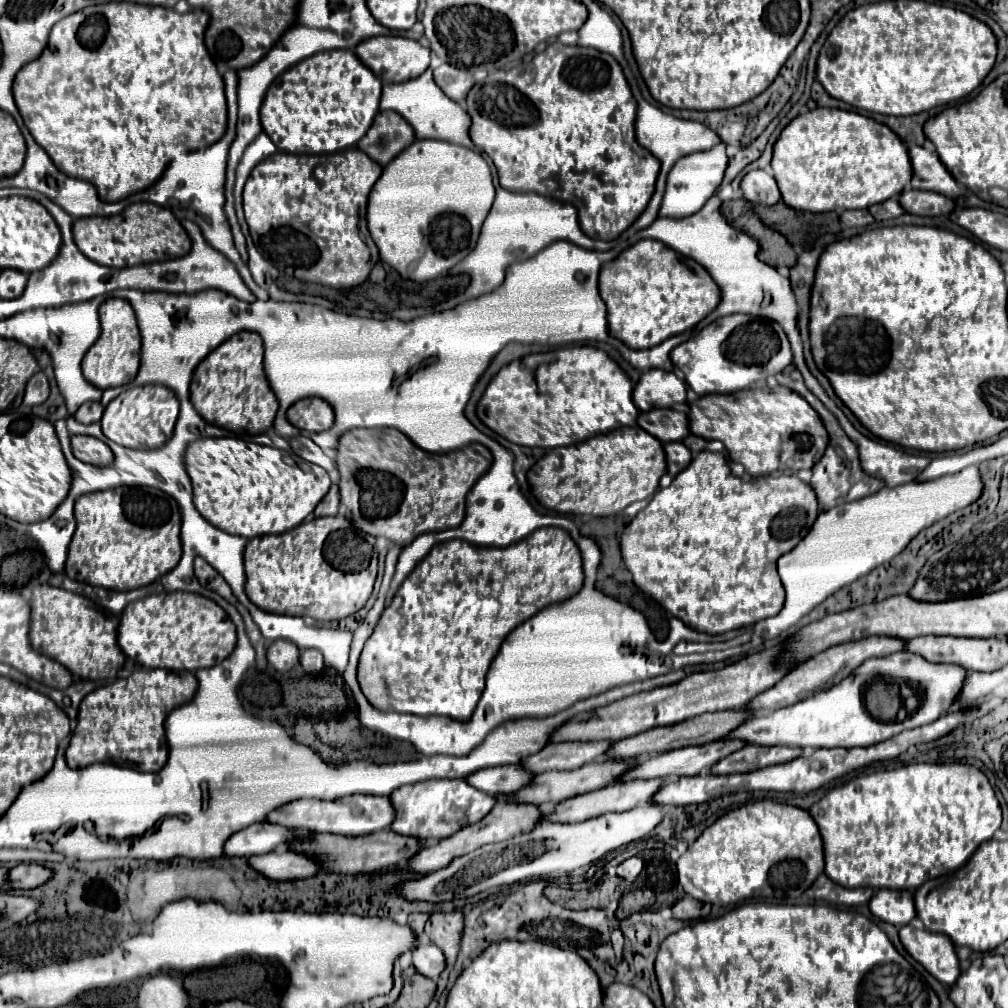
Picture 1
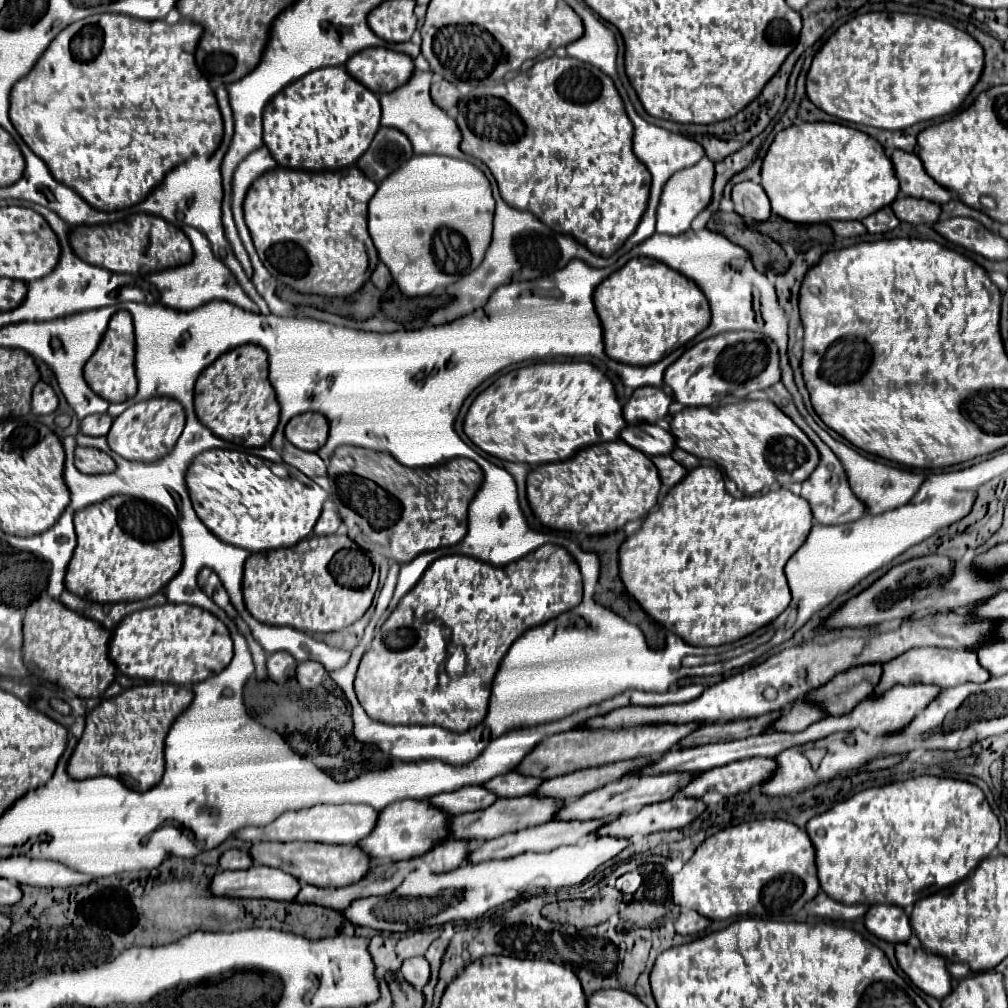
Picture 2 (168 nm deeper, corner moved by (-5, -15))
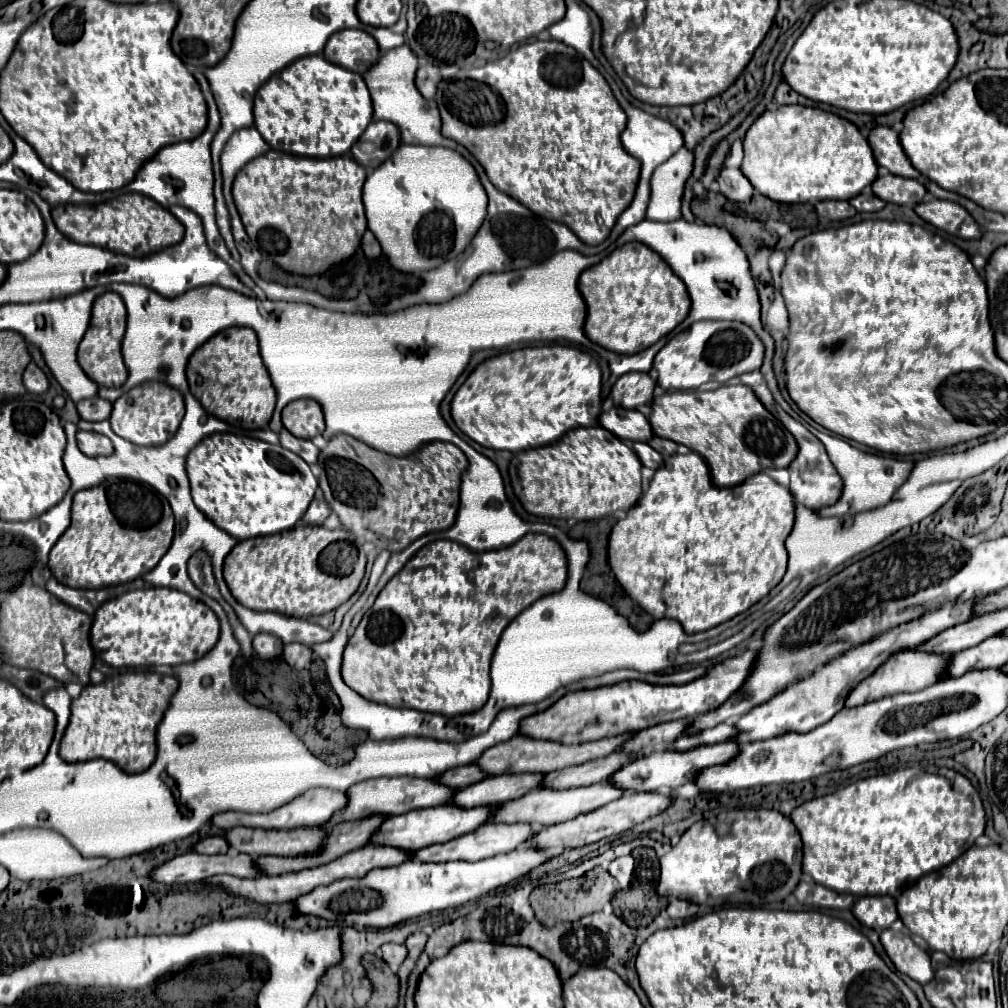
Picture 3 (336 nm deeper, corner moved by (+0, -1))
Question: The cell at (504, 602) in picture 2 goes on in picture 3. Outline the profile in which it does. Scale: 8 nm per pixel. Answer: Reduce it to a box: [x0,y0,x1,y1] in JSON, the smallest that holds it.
[342,533,566,715]

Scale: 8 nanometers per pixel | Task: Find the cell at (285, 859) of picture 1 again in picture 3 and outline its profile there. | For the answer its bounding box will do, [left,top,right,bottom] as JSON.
[150,853,258,885]

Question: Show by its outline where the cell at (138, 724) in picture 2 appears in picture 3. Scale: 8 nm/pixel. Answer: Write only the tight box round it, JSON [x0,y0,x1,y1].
[60,671,176,773]

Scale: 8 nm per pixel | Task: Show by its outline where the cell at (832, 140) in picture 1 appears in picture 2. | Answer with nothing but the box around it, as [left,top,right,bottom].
[761,123,899,223]

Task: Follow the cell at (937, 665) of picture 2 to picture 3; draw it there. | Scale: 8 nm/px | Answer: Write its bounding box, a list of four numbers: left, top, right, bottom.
[846,651,948,707]

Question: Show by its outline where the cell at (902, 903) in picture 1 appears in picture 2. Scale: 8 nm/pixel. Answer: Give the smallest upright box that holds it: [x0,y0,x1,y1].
[865,905,913,943]

